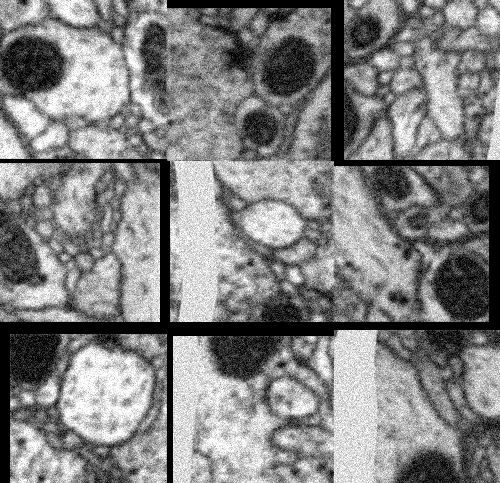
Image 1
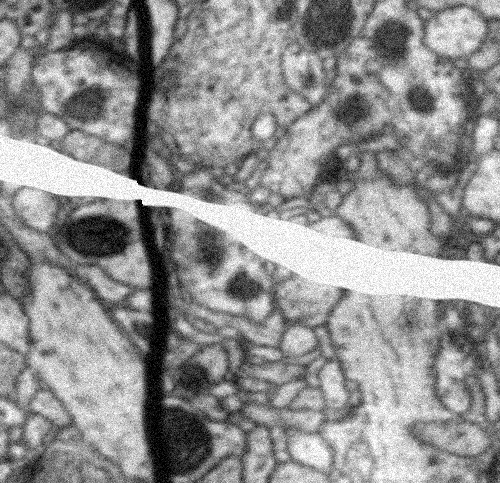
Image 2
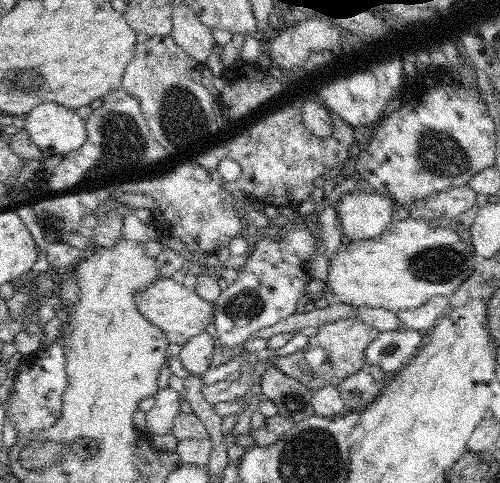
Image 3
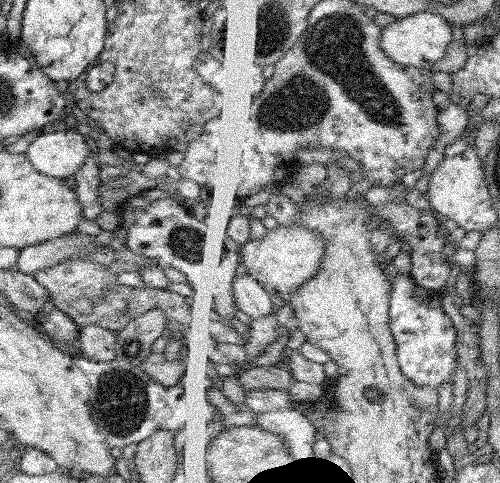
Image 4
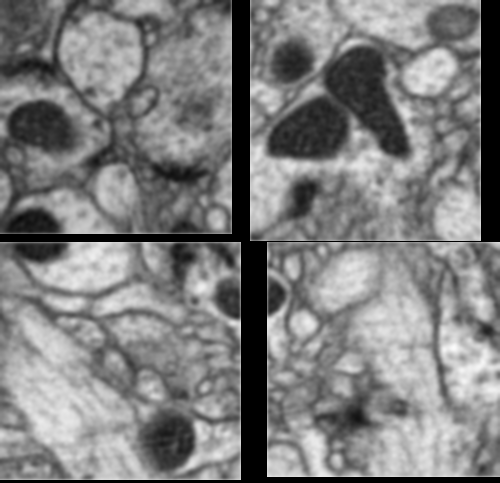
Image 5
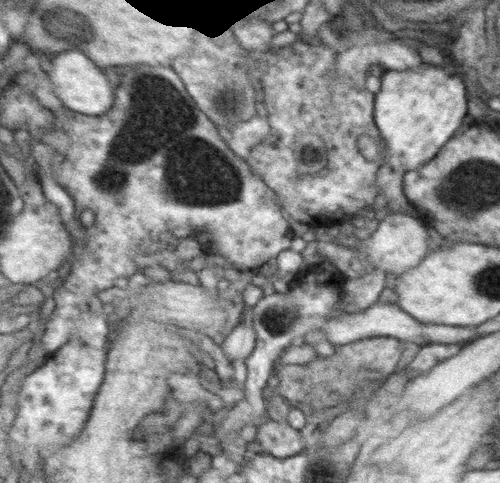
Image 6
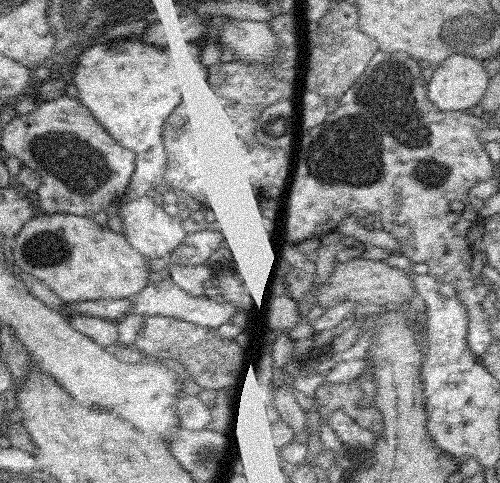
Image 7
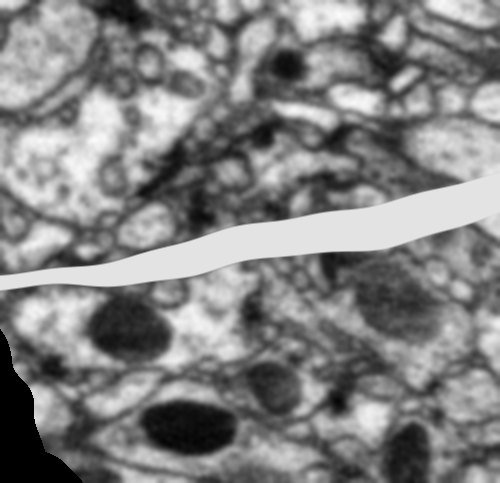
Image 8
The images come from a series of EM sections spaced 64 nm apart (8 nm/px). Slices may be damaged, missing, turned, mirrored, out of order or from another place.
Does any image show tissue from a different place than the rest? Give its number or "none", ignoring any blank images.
8

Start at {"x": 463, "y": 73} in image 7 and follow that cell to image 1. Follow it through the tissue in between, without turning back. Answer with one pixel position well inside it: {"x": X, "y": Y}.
{"x": 276, "y": 225}

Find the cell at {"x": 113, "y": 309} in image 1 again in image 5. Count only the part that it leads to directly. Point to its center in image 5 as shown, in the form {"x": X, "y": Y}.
{"x": 350, "y": 280}

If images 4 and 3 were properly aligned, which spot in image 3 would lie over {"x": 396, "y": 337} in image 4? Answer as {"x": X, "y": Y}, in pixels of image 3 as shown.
{"x": 59, "y": 391}

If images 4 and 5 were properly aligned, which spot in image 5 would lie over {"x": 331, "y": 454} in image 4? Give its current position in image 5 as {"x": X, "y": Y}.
{"x": 348, "y": 466}

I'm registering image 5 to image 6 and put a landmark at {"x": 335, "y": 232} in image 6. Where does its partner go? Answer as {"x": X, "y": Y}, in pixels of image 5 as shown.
{"x": 171, "y": 185}

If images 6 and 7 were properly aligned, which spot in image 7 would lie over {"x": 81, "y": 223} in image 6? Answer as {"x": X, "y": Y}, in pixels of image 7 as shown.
{"x": 462, "y": 213}

